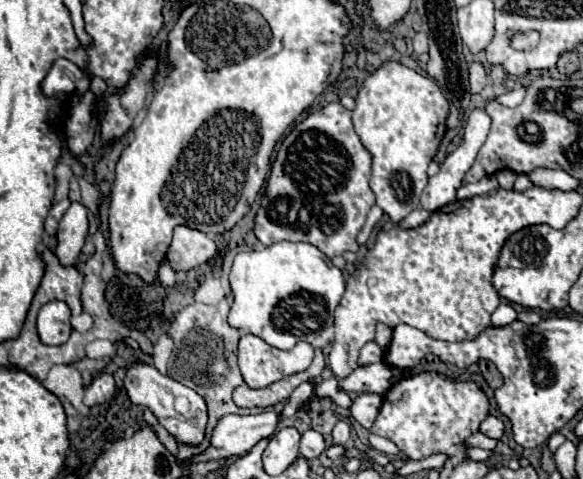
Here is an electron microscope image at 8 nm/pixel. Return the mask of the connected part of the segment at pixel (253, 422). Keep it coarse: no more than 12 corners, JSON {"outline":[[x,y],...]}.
{"outline":[[277,413],[225,415],[189,463],[241,457],[271,437]]}

